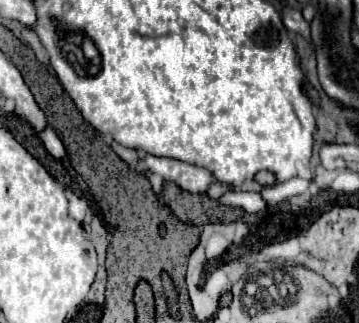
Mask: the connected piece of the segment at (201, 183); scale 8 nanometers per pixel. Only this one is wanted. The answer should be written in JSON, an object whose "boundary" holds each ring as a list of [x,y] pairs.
{"boundary":[[[145,154],[143,162],[147,164],[151,174],[159,174],[163,180],[177,184],[185,192],[203,194],[207,190],[207,186],[213,182],[213,176],[209,174],[209,170],[181,162],[181,160]]]}

